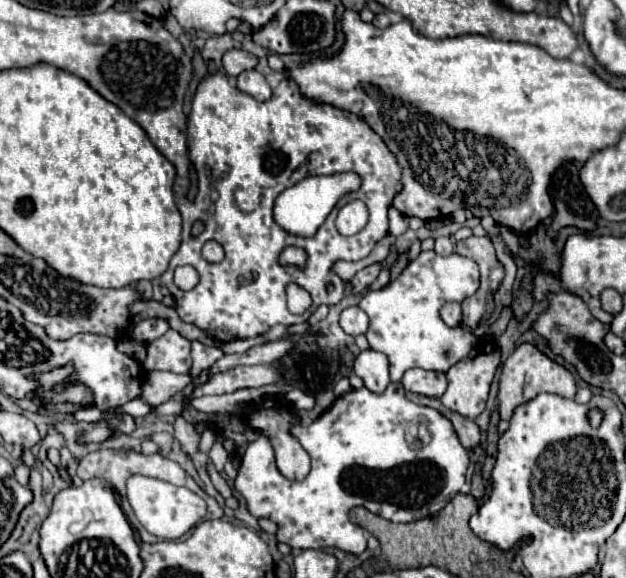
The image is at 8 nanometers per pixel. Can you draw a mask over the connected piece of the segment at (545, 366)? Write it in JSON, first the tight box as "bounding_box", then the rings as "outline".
{"bounding_box":[498,343,576,419],"outline":[[[522,343],[504,363],[500,387],[498,387],[498,403],[500,403],[500,419],[510,419],[514,409],[522,403],[528,403],[538,393],[554,393],[566,399],[574,399],[576,395],[576,379],[574,375],[544,355],[534,343]]]}

